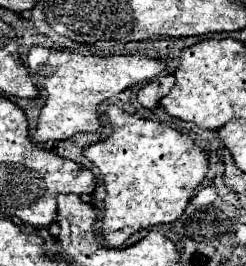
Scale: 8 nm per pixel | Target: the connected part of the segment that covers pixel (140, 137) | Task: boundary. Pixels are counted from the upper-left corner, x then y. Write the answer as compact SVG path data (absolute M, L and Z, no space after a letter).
M110 105L104 117L112 135L86 145L82 155L98 167L106 187L98 235L108 247L120 247L140 229L176 221L184 213L194 189L206 177L208 159L204 149L196 147L190 137L168 125L132 117L116 105Z

